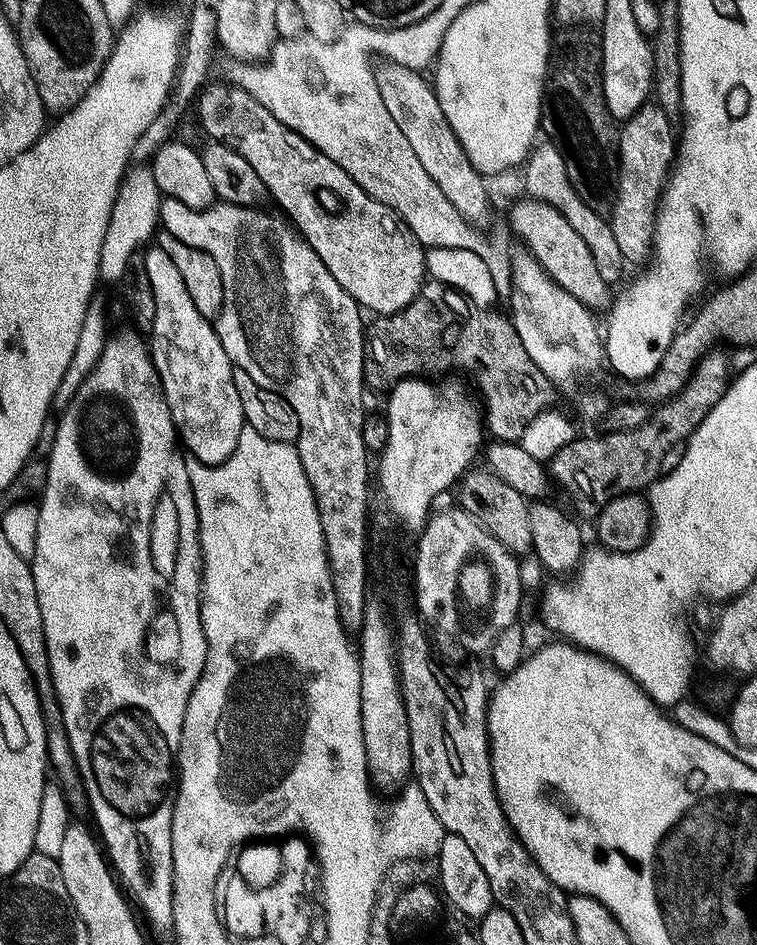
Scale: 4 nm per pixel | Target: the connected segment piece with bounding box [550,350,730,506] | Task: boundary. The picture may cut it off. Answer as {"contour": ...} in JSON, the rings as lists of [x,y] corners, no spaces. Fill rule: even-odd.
{"contour":[[[720,351],[705,352],[692,371],[688,385],[655,411],[648,423],[624,432],[611,431],[606,436],[588,436],[585,440],[573,438],[566,446],[562,446],[562,450],[557,451],[560,460],[550,461],[551,475],[555,479],[557,476],[561,485],[584,484],[584,488],[592,488],[592,492],[596,492],[597,506],[606,505],[614,497],[624,496],[627,492],[639,493],[647,489],[680,461],[694,430],[704,421],[706,414],[714,410],[714,406],[728,389],[728,356]]]}

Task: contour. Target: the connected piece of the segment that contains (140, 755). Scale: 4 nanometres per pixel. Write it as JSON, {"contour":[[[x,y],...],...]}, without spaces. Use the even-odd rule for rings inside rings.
{"contour":[[[139,331],[120,332],[111,337],[105,343],[102,354],[98,358],[98,362],[88,372],[88,377],[81,382],[80,388],[76,391],[76,395],[72,398],[72,403],[67,405],[64,417],[60,420],[60,425],[56,428],[56,437],[52,440],[52,453],[46,456],[48,462],[48,477],[46,478],[46,486],[38,500],[40,517],[38,518],[38,538],[36,539],[36,553],[30,558],[32,565],[32,573],[34,574],[34,586],[38,590],[38,606],[42,610],[42,626],[44,627],[45,636],[76,636],[70,638],[64,646],[64,650],[54,650],[54,654],[49,654],[49,670],[51,672],[51,691],[56,694],[56,700],[60,703],[60,718],[63,732],[68,739],[69,748],[72,751],[72,756],[75,760],[76,771],[79,779],[82,781],[83,789],[86,791],[87,803],[91,806],[92,816],[96,819],[96,824],[100,827],[98,831],[99,839],[102,841],[103,847],[106,849],[107,857],[110,859],[111,867],[122,881],[123,887],[136,898],[137,902],[148,911],[148,916],[156,924],[171,925],[172,922],[172,805],[174,803],[174,757],[180,751],[180,735],[184,729],[184,715],[186,714],[186,706],[190,702],[190,694],[194,690],[194,686],[200,680],[201,674],[204,673],[204,663],[206,662],[206,654],[208,653],[208,643],[204,637],[204,627],[200,621],[200,597],[202,595],[202,557],[200,554],[200,523],[196,521],[196,492],[194,491],[194,476],[188,473],[188,464],[184,461],[185,453],[182,451],[181,445],[178,443],[176,427],[172,421],[170,414],[170,406],[164,397],[164,391],[160,385],[160,379],[156,373],[156,367],[152,361],[152,354],[149,345],[146,343]]]}

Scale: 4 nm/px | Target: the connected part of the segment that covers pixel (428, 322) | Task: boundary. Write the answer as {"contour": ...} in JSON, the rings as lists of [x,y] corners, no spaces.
{"contour":[[[429,279],[426,283],[420,287],[420,292],[416,297],[414,297],[408,305],[406,305],[402,310],[393,312],[391,314],[384,314],[379,317],[380,320],[376,325],[371,325],[370,335],[366,340],[366,356],[370,361],[371,368],[370,372],[377,376],[380,380],[385,380],[386,385],[392,386],[398,380],[407,380],[409,378],[436,378],[439,372],[448,372],[451,368],[465,368],[468,372],[473,372],[476,375],[476,384],[480,387],[480,392],[484,395],[484,408],[482,404],[482,420],[486,425],[487,431],[492,432],[497,441],[500,442],[516,442],[523,437],[528,423],[533,420],[538,414],[549,411],[553,407],[552,404],[556,400],[556,395],[558,395],[558,389],[555,384],[552,384],[547,378],[546,374],[542,374],[542,370],[538,370],[538,366],[534,366],[534,362],[530,358],[530,354],[526,354],[526,350],[522,346],[522,342],[518,338],[518,334],[514,330],[511,319],[507,315],[495,316],[495,311],[492,310],[481,310],[475,307],[472,301],[465,298],[462,293],[456,288],[447,288],[445,284],[439,284],[438,281],[434,279]]]}

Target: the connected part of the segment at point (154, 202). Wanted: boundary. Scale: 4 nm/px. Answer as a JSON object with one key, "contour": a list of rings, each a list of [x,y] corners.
{"contour":[[[129,167],[112,207],[112,217],[106,226],[106,238],[102,238],[100,273],[98,275],[101,281],[123,281],[124,275],[128,273],[128,269],[133,263],[132,255],[136,251],[139,253],[149,243],[147,240],[152,235],[152,239],[157,235],[158,225],[160,224],[161,199],[158,186],[152,177],[151,167]]]}

